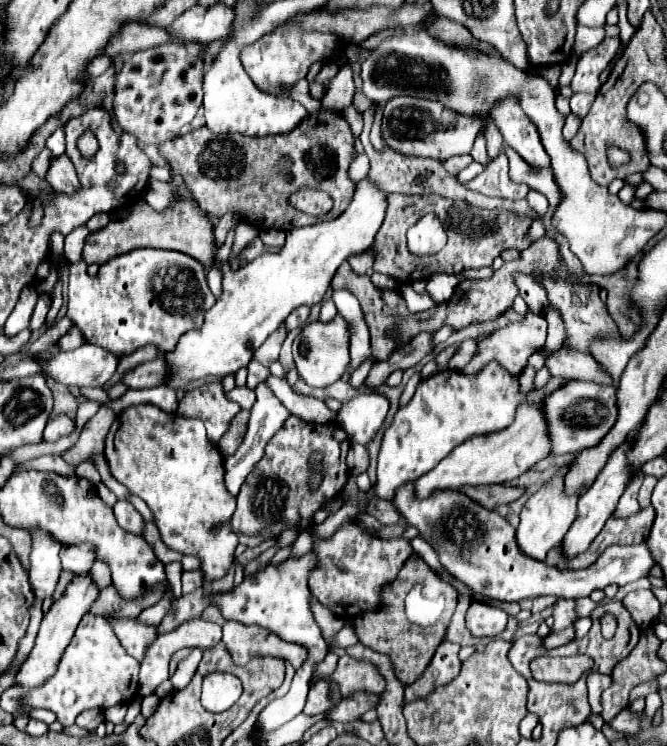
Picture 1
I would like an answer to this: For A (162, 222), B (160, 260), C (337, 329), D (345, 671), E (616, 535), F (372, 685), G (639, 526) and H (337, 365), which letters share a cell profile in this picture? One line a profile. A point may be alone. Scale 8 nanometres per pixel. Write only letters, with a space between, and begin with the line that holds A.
A
B
C H
D F
E G

